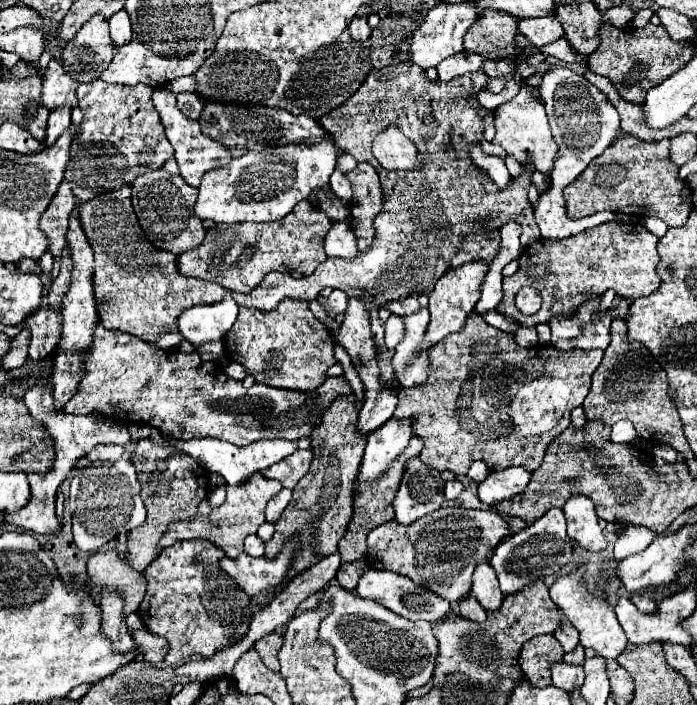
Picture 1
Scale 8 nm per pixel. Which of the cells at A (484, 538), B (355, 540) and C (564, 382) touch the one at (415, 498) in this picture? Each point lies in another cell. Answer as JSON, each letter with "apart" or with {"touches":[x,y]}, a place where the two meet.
{"A":{"touches":[417,519]},"B":{"touches":[399,483]},"C":{"touches":[429,465]}}

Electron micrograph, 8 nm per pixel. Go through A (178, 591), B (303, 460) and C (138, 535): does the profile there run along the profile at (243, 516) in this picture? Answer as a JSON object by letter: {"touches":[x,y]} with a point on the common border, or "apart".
{"A":{"touches":[197,538]},"B":{"touches":[272,479]},"C":{"touches":[169,525]}}

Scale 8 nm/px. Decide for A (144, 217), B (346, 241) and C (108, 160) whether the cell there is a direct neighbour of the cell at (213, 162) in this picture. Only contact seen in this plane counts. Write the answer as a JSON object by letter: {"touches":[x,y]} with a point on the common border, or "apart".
{"A":{"touches":[187,181]},"B":"apart","C":{"touches":[164,130]}}

